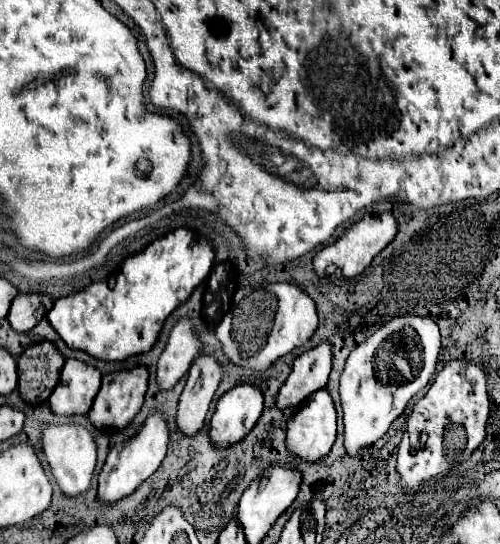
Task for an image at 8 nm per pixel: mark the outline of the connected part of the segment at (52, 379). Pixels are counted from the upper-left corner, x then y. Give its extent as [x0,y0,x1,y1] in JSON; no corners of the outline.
[17,341,65,405]

